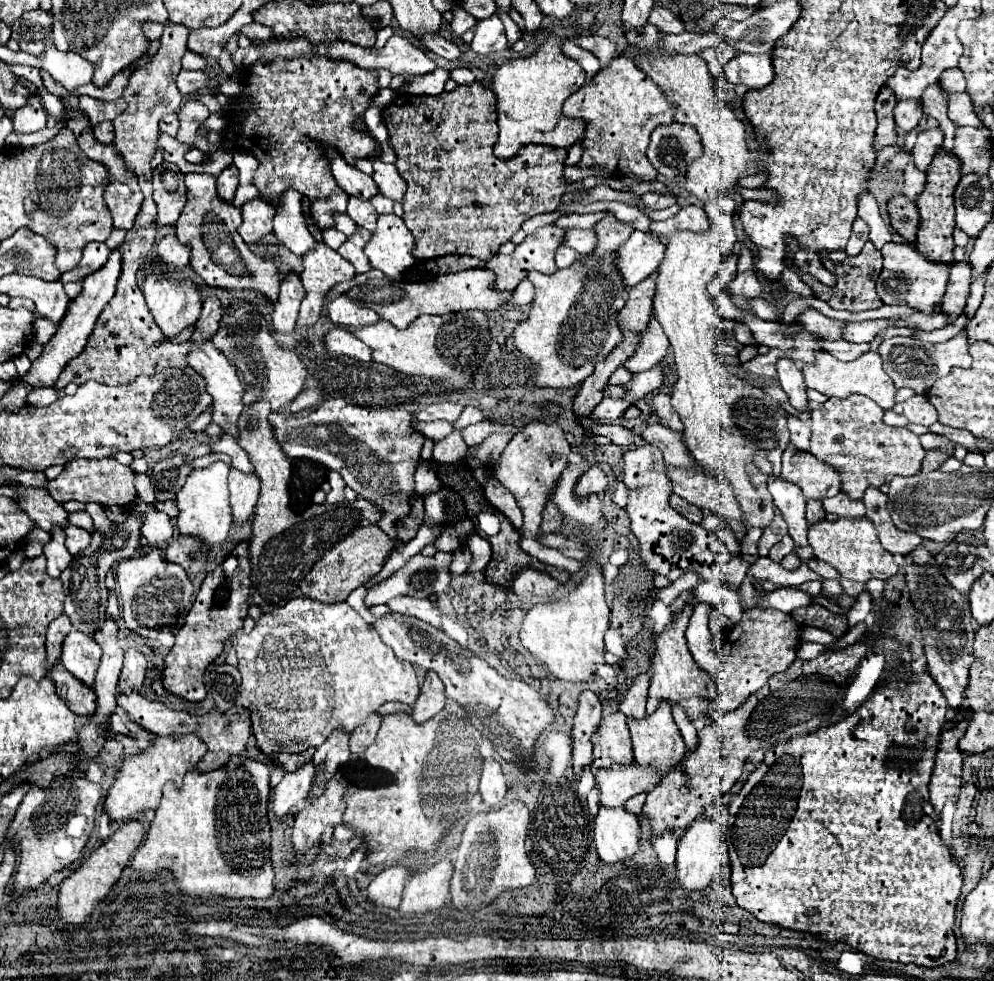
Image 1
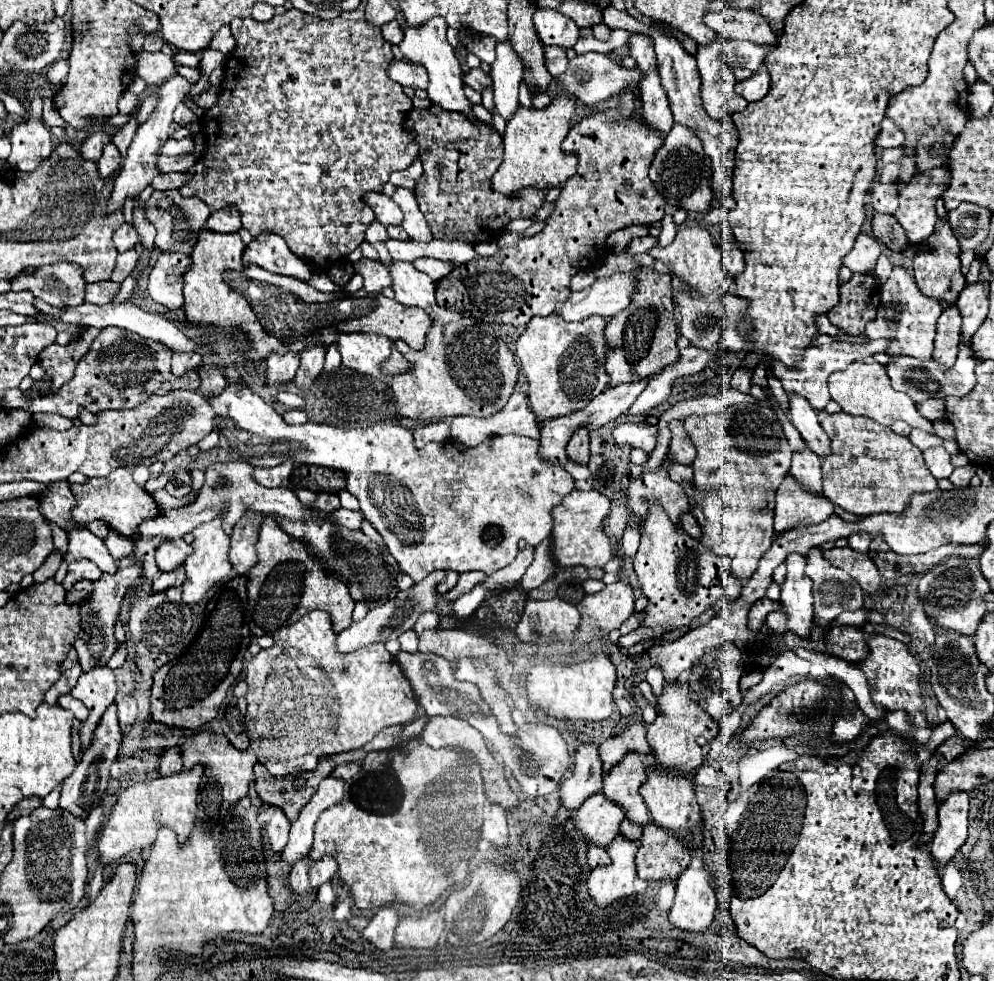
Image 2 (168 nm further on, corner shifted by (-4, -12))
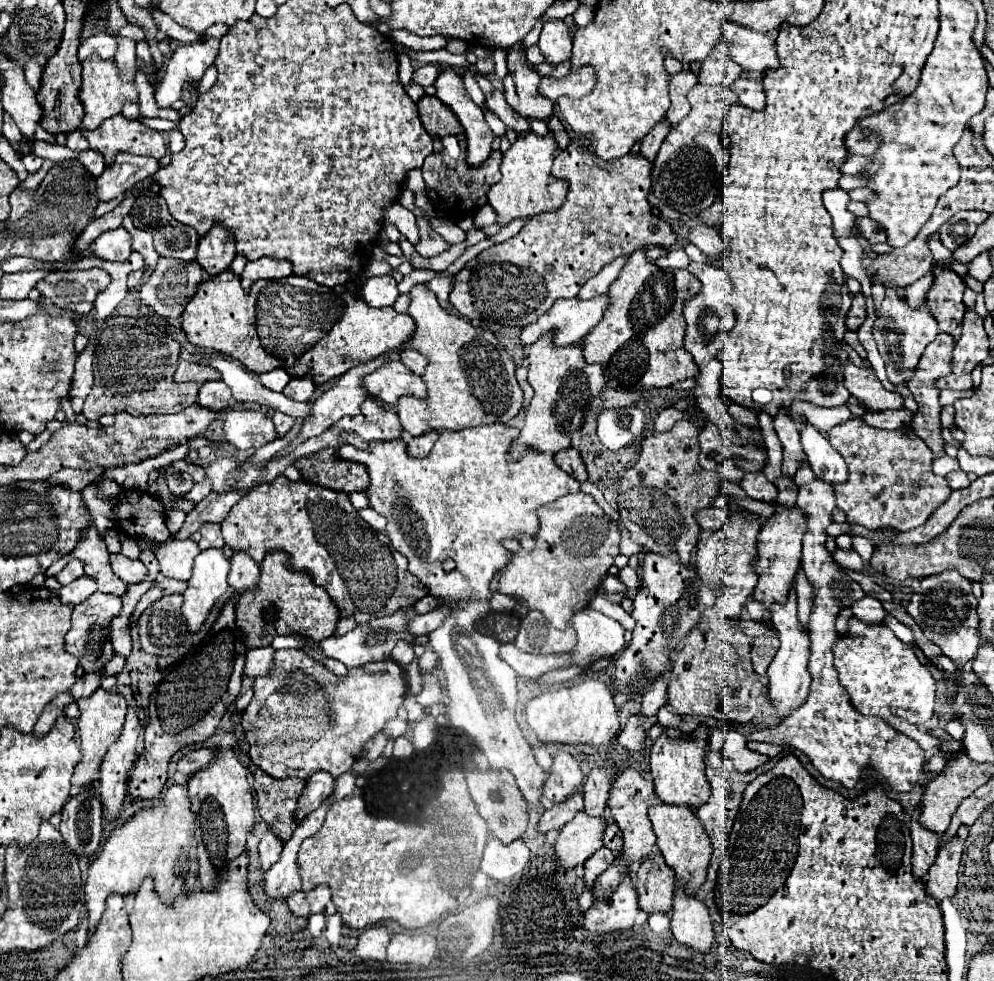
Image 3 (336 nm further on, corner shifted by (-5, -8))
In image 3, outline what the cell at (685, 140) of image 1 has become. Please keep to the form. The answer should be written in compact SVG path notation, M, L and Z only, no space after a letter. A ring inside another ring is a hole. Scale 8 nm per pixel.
M697 83L691 89L691 113L669 131L653 163L651 191L659 201L683 215L699 215L717 201L725 177L725 167L729 163L729 157L721 145L723 121L729 105L733 105L735 101L735 93L731 93L723 85L707 87Z

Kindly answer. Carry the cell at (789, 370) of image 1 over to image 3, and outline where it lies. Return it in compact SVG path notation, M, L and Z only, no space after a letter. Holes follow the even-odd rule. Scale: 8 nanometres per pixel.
M799 425L801 427L801 443L803 443L803 451L809 459L809 465L815 473L815 477L819 477L821 481L829 483L829 485L839 485L839 483L847 483L847 465L843 461L843 457L839 457L839 453L835 453L835 449L831 449L829 441L817 431L811 429L811 425Z

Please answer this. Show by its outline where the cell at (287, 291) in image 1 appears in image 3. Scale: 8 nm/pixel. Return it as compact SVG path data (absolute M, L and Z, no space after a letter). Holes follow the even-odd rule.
M273 369L273 371L269 371L269 373L259 375L259 383L261 383L263 387L271 389L271 391L281 391L281 389L289 383L289 379L291 379L291 377L287 375L285 369Z

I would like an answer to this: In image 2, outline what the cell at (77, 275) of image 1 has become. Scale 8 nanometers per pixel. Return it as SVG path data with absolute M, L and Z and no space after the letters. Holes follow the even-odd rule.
M96 281L86 285L86 301L90 303L110 303L118 291L118 283L114 281Z

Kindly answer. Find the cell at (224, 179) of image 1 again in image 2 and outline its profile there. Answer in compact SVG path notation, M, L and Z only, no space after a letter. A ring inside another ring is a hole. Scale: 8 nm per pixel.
M230 205L230 207L224 207L220 211L214 211L208 217L206 227L208 229L214 229L214 231L220 231L220 233L238 231L242 227L242 223L240 223L240 213L238 213L236 205Z

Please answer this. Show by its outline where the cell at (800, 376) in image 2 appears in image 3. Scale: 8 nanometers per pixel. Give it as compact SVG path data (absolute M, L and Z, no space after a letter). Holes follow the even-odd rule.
M795 401L793 411L799 413L799 415L805 415L807 421L809 421L819 433L823 433L825 437L829 435L829 431L831 431L835 425L841 425L841 423L845 423L845 421L854 416L851 415L851 411L847 409L846 405L838 408L825 408L815 407L815 405L805 403L805 401Z

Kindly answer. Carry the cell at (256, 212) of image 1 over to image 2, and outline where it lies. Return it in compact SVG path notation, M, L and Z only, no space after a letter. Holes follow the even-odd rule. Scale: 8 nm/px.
M274 231L260 233L246 245L244 265L252 265L252 263L260 265L270 273L290 275L302 281L306 281L312 275L310 267L300 257L296 257L288 249L286 241L282 241L282 237L276 235Z

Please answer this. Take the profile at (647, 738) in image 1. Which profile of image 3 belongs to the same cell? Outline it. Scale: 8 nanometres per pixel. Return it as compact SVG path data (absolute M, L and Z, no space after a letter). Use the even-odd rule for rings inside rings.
M657 801L651 807L649 819L653 823L653 831L659 841L659 851L663 855L665 863L673 869L677 885L689 897L693 897L697 893L697 889L705 883L707 865L711 859L711 843L709 843L709 837L705 835L705 829L699 823L699 817L695 813L691 813L691 809L683 809L677 805L663 805L661 801Z

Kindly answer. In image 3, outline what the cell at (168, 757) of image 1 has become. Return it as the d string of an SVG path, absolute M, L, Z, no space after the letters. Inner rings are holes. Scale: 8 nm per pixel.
M169 785L167 791L163 793L163 797L153 801L153 807L143 807L139 811L139 815L135 815L133 819L129 819L127 823L123 823L121 827L113 829L111 837L107 839L107 843L103 845L103 849L95 855L93 863L89 865L89 879L85 885L85 905L87 905L87 919L89 919L89 927L87 933L95 933L97 923L105 911L105 903L107 897L117 893L117 895L131 895L137 893L143 879L151 877L153 879L153 889L155 893L161 897L163 903L171 905L175 899L193 893L199 887L199 879L197 879L197 841L195 841L195 813L191 811L191 801L187 797L187 789L181 785Z

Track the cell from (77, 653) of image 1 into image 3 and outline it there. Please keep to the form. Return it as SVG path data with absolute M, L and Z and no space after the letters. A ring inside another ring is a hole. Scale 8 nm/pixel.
M97 689L89 699L77 701L81 717L77 723L79 739L81 739L81 749L83 749L83 761L77 765L73 779L71 779L71 797L79 795L81 791L93 791L95 783L99 781L99 767L103 757L107 755L109 747L119 739L119 733L125 723L125 713L127 713L127 703L119 693L107 693L105 689Z

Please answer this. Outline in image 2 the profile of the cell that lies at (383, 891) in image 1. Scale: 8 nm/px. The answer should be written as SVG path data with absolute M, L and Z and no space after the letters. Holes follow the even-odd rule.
M384 905L378 909L378 913L370 919L368 927L362 931L362 935L376 945L378 949L386 951L394 945L394 929L400 921L400 915L394 905Z

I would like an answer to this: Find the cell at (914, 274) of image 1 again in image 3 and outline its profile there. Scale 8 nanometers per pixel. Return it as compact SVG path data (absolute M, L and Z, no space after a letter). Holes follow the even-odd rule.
M889 287L887 297L881 305L881 315L875 319L873 335L877 339L879 353L885 357L887 363L891 363L891 367L911 371L919 363L919 357L923 355L925 347L939 335L939 327L931 313L927 313L927 307L907 309L907 305L903 305L903 297L897 295L897 289Z

